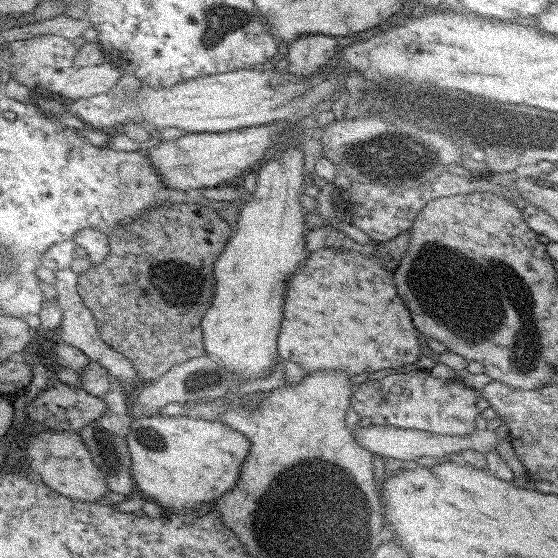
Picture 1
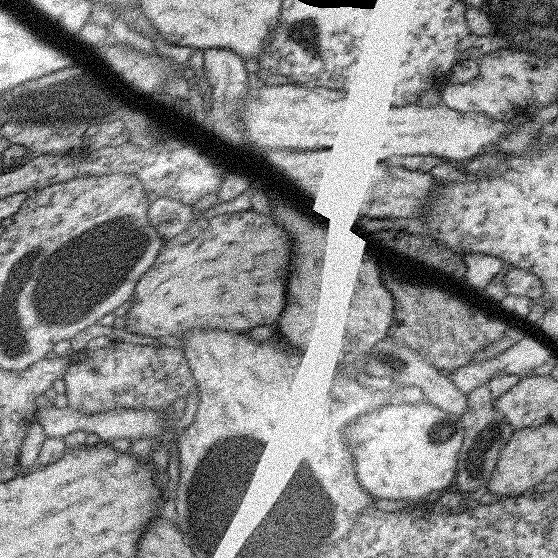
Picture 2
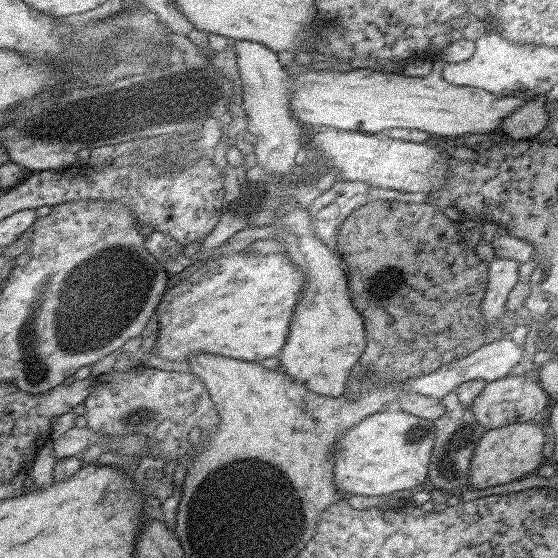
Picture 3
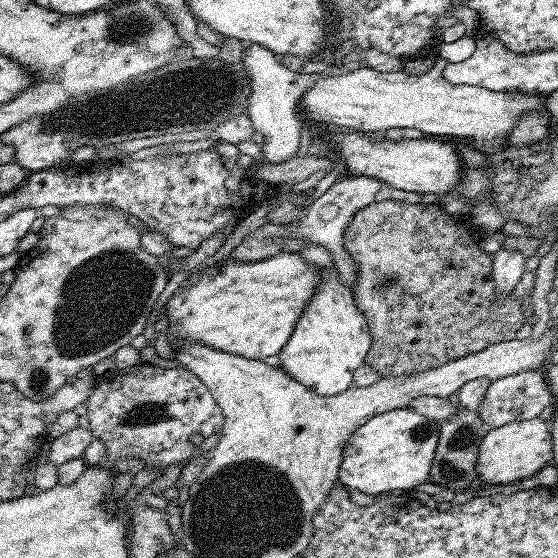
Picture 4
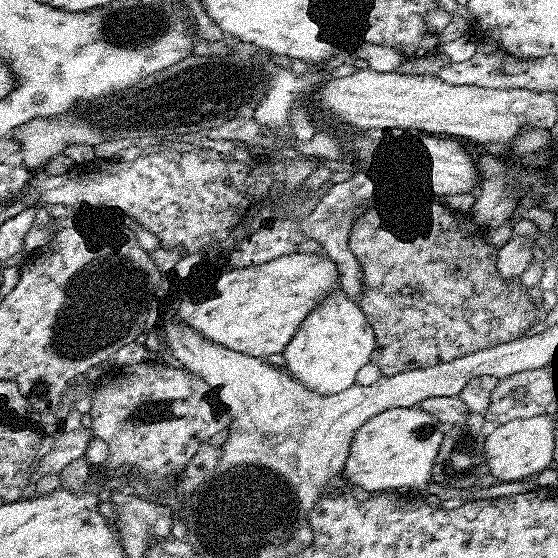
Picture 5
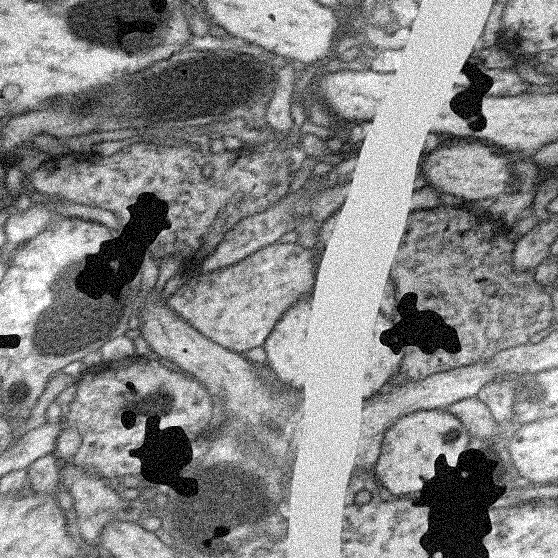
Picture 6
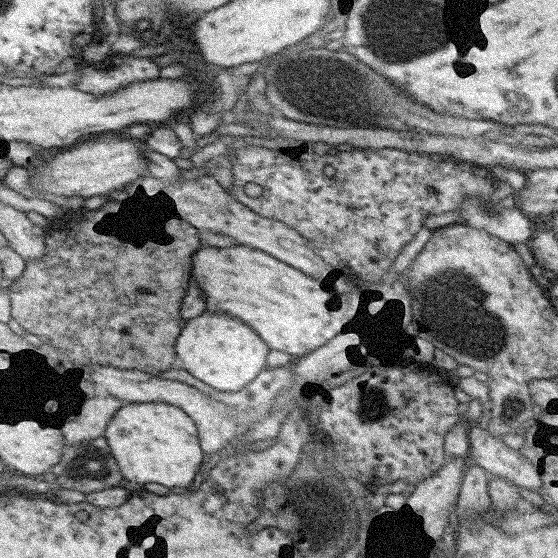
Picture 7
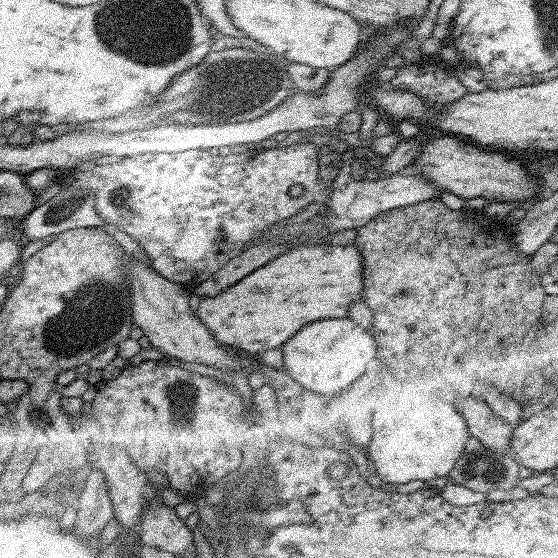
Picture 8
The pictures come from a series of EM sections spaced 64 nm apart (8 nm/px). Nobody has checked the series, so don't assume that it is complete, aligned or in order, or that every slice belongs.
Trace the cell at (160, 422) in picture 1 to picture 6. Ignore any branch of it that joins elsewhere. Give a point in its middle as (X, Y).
(426, 451)

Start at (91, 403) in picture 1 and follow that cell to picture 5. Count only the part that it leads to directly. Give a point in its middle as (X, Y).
(527, 394)

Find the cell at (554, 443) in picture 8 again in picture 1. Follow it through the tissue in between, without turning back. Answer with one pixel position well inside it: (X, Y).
(62, 459)

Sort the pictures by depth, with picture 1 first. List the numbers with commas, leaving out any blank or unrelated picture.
1, 2, 3, 4, 5, 6, 7, 8

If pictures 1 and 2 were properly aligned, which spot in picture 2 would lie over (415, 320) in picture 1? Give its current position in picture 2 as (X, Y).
(125, 292)

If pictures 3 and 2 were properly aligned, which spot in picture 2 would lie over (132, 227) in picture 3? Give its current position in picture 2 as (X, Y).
(133, 199)

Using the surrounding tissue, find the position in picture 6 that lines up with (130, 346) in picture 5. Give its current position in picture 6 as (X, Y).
(114, 342)

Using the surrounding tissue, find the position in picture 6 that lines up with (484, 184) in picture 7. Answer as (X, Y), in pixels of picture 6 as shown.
(48, 179)

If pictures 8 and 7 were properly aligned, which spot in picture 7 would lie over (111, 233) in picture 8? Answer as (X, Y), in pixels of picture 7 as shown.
(436, 232)

